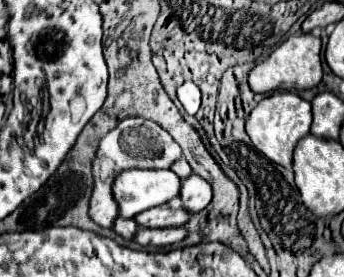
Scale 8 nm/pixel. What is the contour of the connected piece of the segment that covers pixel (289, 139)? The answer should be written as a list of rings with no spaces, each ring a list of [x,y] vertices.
[[[273,92],[265,96],[247,118],[247,134],[253,146],[275,166],[291,168],[295,144],[309,134],[311,126],[311,104],[293,92]]]

